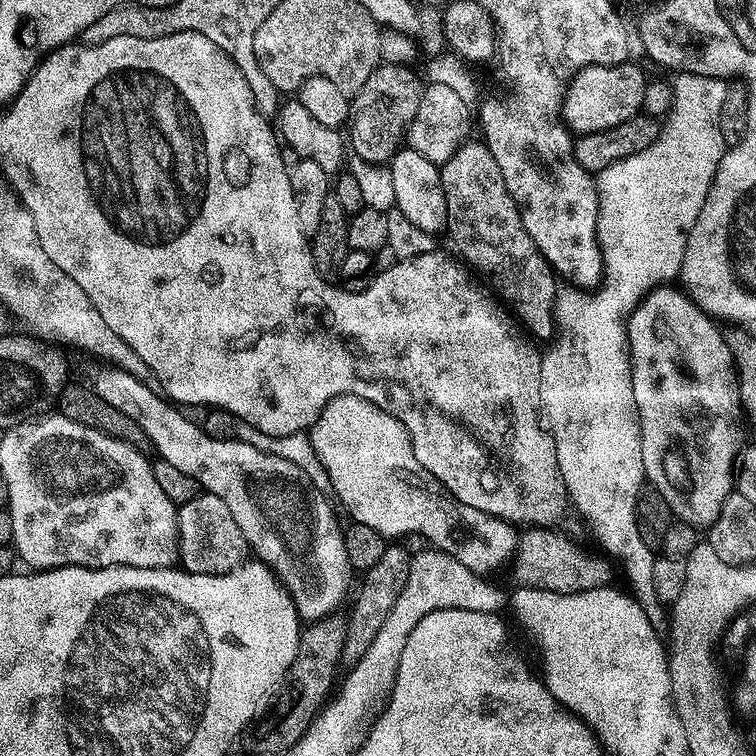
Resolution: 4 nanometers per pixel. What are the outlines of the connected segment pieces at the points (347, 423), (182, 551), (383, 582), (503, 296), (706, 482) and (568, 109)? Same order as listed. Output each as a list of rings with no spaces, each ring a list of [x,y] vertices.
[[[351,392],[334,398],[322,410],[322,414],[312,423],[311,451],[318,454],[321,467],[328,471],[327,483],[336,491],[335,499],[344,503],[346,511],[352,515],[353,521],[362,526],[370,526],[370,530],[378,530],[385,538],[392,536],[421,536],[431,547],[440,552],[450,554],[462,562],[472,572],[489,574],[495,568],[507,565],[513,559],[518,543],[518,532],[508,521],[486,514],[482,510],[474,510],[474,506],[466,506],[466,502],[458,502],[440,485],[438,478],[414,458],[414,446],[406,426],[398,422],[386,410],[374,406],[366,398],[358,398]]]
[[[201,491],[199,496],[190,498],[190,502],[179,505],[176,521],[180,539],[178,560],[183,571],[207,576],[221,576],[227,572],[233,572],[245,563],[250,552],[248,543],[242,530],[238,530],[238,522],[234,522],[222,498]]]
[[[387,545],[382,557],[361,577],[360,588],[351,601],[352,613],[344,624],[344,655],[342,657],[345,665],[351,666],[370,650],[370,644],[382,630],[382,622],[386,622],[386,614],[394,610],[394,602],[398,600],[398,594],[405,588],[406,578],[409,577],[409,562],[411,555],[400,546]]]
[[[465,140],[445,164],[439,165],[440,185],[448,207],[447,235],[452,235],[452,244],[460,251],[459,259],[469,269],[477,268],[492,283],[491,291],[511,309],[515,319],[537,341],[549,341],[554,334],[558,277],[538,250],[538,246],[534,246],[534,238],[526,234],[526,226],[520,217],[521,207],[514,202],[510,190],[506,190],[506,182],[502,178],[502,170],[498,170],[498,162],[494,162],[494,154],[490,154],[487,144],[476,140]]]
[[[676,286],[653,288],[632,311],[627,323],[634,402],[640,415],[642,462],[647,483],[662,494],[673,517],[697,530],[707,530],[718,518],[722,502],[734,491],[734,469],[745,443],[746,417],[740,403],[736,364],[725,333],[716,329],[717,321],[705,314],[687,292],[672,287]]]
[[[632,63],[590,66],[568,81],[564,90],[562,120],[573,133],[610,130],[610,126],[618,126],[618,122],[641,115],[650,84],[644,81],[643,70]]]

